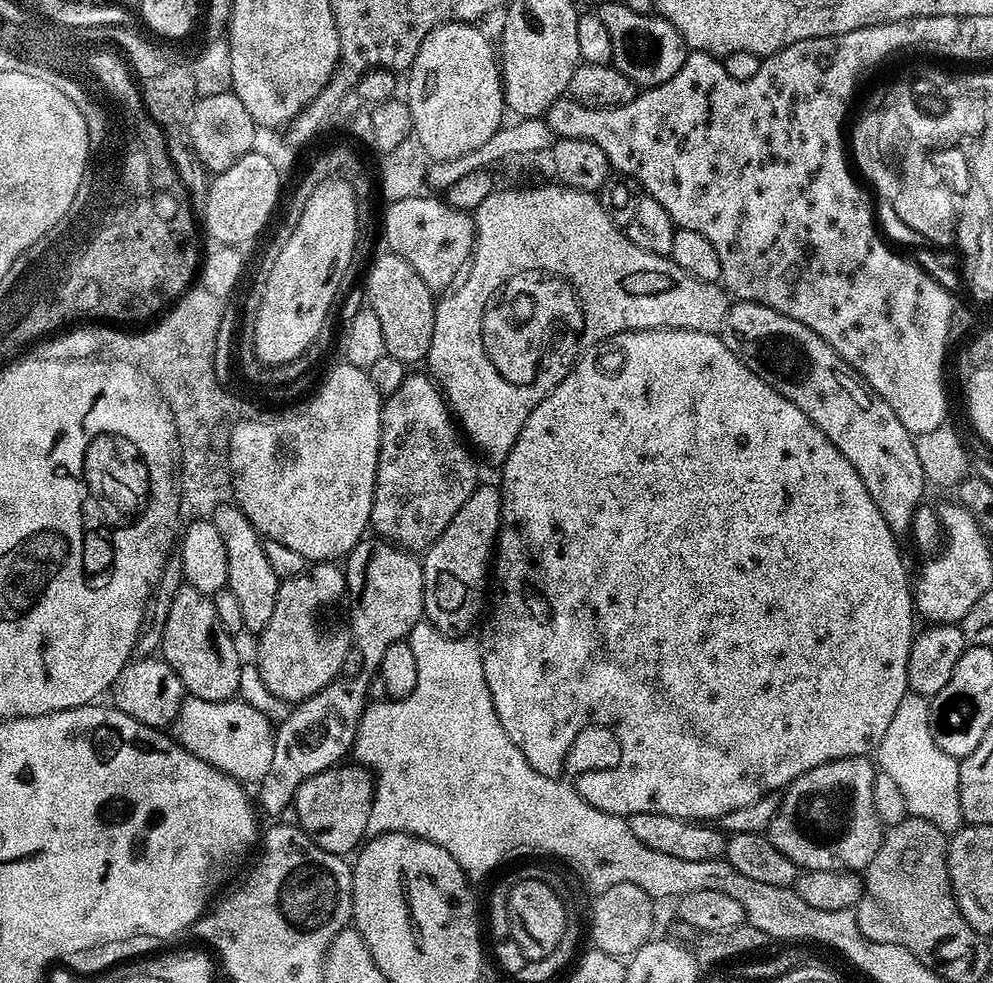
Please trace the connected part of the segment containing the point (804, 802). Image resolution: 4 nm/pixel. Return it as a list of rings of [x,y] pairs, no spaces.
[[[855,756],[810,770],[788,785],[784,805],[772,820],[770,839],[786,858],[808,872],[863,873],[878,854],[886,828],[874,806],[878,768],[871,759]]]

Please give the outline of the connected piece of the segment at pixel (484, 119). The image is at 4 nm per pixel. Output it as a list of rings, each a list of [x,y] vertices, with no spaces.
[[[444,24],[422,42],[418,58],[407,73],[408,98],[414,136],[436,162],[460,160],[487,146],[504,120],[504,81],[498,52],[471,24]]]

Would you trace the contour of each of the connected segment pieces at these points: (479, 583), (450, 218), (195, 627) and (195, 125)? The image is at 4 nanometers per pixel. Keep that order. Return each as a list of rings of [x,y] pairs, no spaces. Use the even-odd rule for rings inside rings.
[[[477,487],[476,492],[468,499],[467,506],[458,510],[449,526],[435,544],[427,549],[422,563],[425,578],[424,615],[429,624],[441,634],[453,638],[464,638],[476,624],[480,616],[480,599],[484,596],[484,579],[489,579],[490,565],[494,560],[494,549],[500,538],[500,521],[504,519],[504,498],[499,487]]]
[[[426,195],[389,203],[384,216],[384,236],[392,247],[389,248],[391,255],[401,256],[433,294],[444,294],[457,283],[456,275],[463,273],[473,259],[476,221],[469,213],[453,208],[443,199],[431,200]]]
[[[187,586],[181,588],[181,592],[172,600],[168,621],[162,624],[163,659],[167,660],[178,678],[182,678],[184,691],[189,697],[205,699],[210,703],[235,701],[240,690],[240,652],[234,645],[228,644],[227,635],[220,633],[215,603],[198,590]]]
[[[234,94],[197,99],[196,109],[186,125],[186,131],[192,139],[192,148],[196,151],[197,158],[212,171],[212,174],[230,170],[230,166],[234,166],[257,147],[258,125],[252,121],[246,106],[242,106],[242,102]]]

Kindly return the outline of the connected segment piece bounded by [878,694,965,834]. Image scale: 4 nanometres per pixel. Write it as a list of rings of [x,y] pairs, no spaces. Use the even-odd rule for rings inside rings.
[[[910,694],[902,706],[898,706],[898,714],[894,714],[894,722],[890,722],[890,730],[886,730],[886,738],[878,749],[879,756],[879,771],[890,774],[890,778],[902,786],[906,806],[913,817],[933,823],[945,834],[960,831],[965,823],[960,805],[961,761],[946,754],[934,742],[932,714],[925,697]]]

